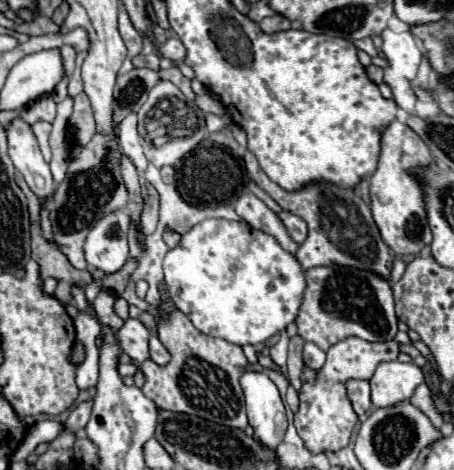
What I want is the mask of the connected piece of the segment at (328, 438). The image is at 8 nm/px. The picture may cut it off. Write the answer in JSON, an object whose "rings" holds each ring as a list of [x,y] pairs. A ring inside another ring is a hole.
{"rings":[[[347,337],[327,349],[325,365],[315,373],[315,381],[303,381],[299,391],[299,411],[295,413],[293,425],[303,439],[305,447],[311,453],[325,453],[325,451],[339,451],[347,447],[353,427],[357,423],[357,413],[351,407],[351,401],[345,391],[345,381],[349,379],[369,379],[371,375],[371,361],[375,365],[381,361],[393,361],[399,355],[399,345],[395,341],[383,343],[367,343],[359,337]]]}

